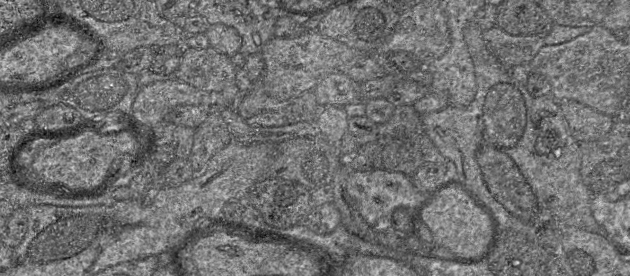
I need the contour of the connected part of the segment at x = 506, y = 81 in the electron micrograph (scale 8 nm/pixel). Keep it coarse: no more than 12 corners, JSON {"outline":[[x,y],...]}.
{"outline":[[464,28],[474,100],[421,115],[503,230],[603,233],[560,103]]}

